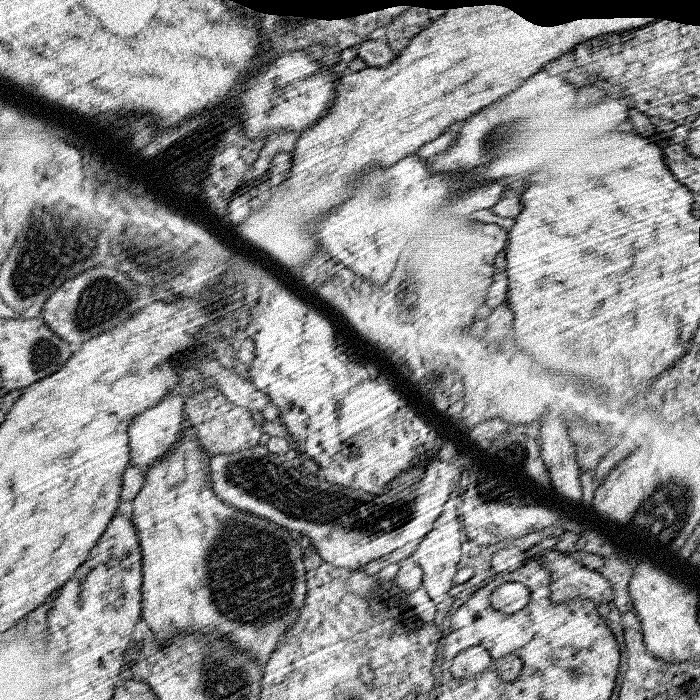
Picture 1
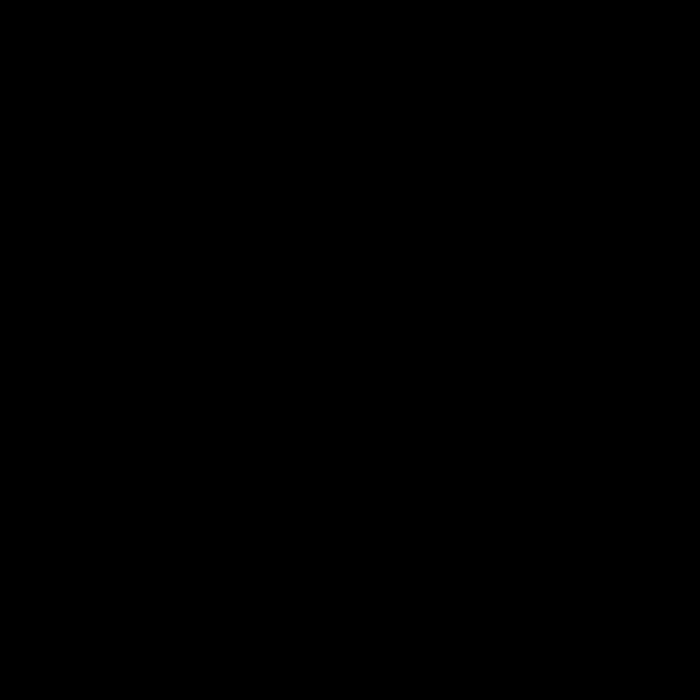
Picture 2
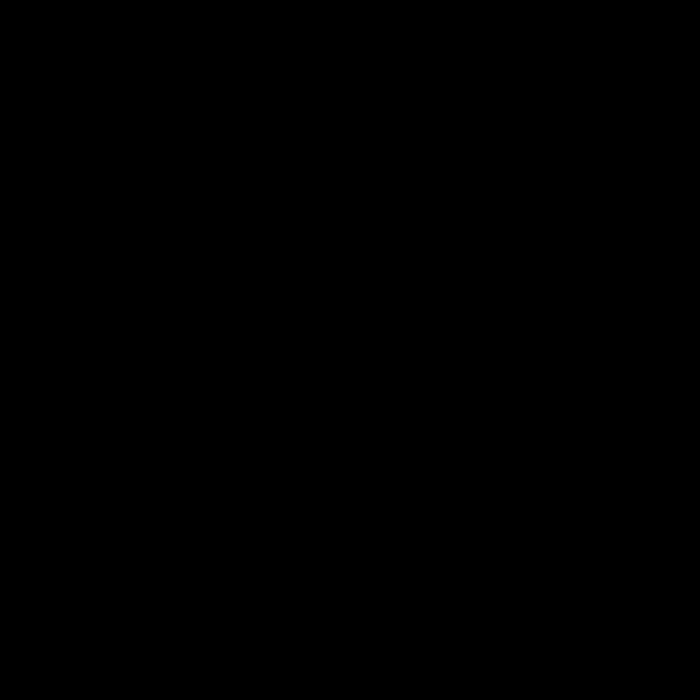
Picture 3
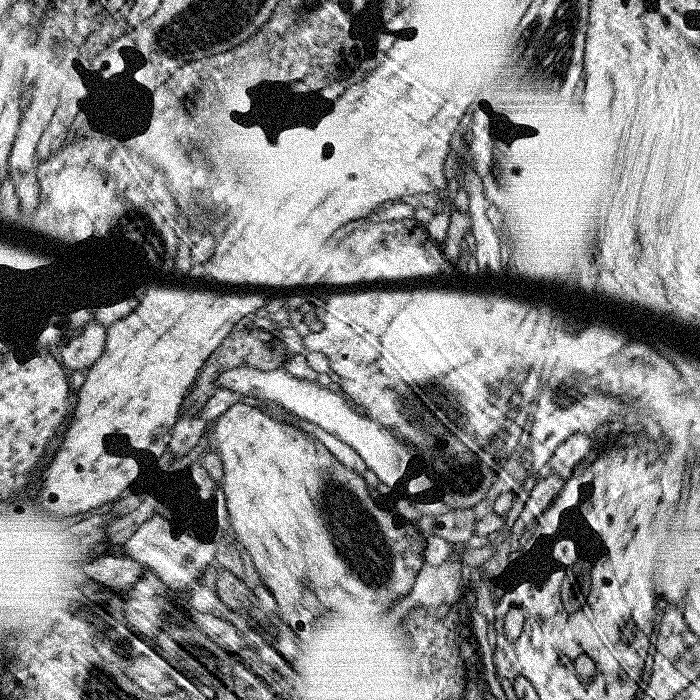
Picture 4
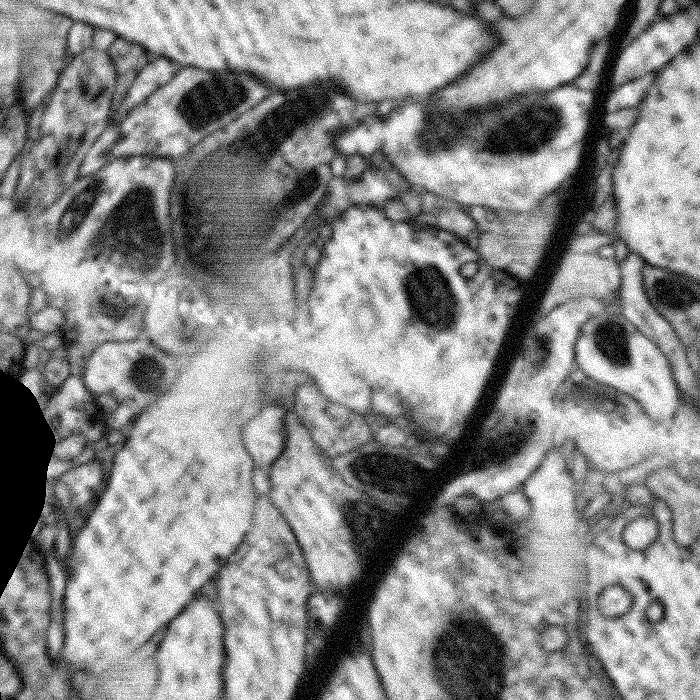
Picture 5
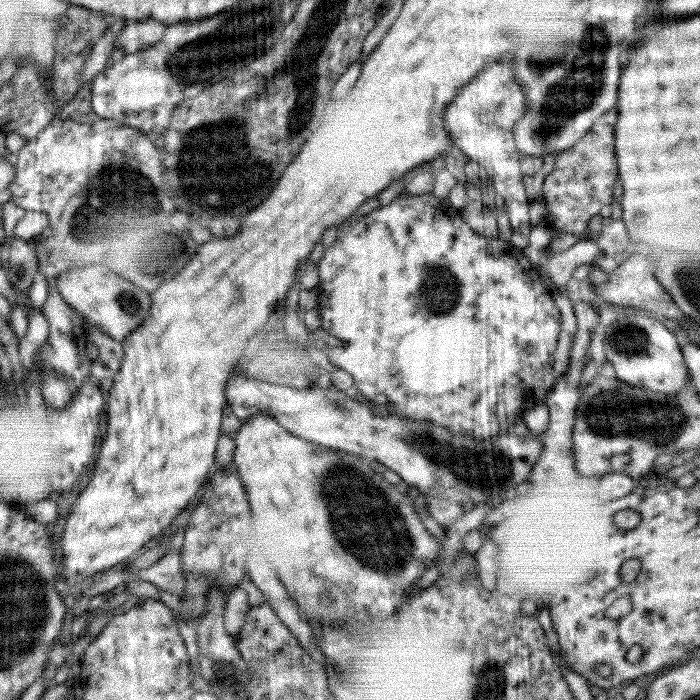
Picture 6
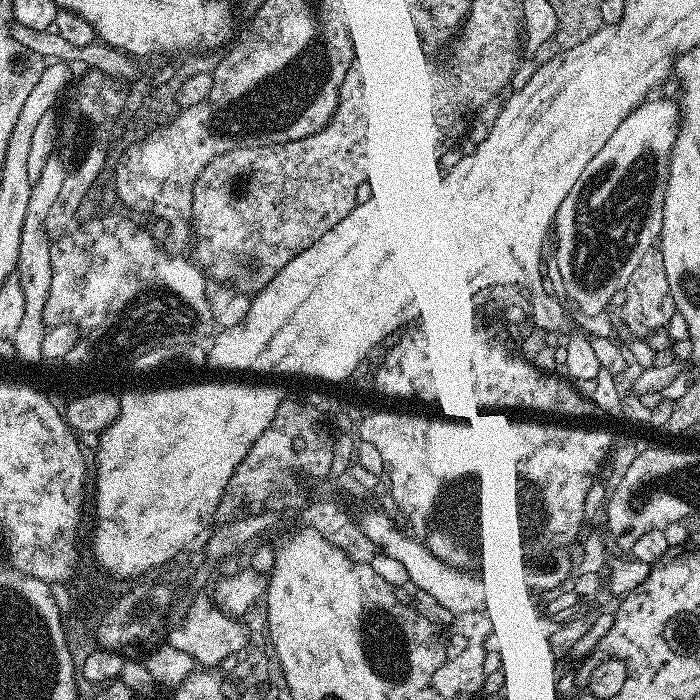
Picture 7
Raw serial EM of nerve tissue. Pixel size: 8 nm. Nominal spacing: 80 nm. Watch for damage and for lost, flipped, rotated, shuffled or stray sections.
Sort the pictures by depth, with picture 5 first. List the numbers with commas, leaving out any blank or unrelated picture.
5, 1, 6, 4, 7

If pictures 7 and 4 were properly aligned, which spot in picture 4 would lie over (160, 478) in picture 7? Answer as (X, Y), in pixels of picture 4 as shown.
(130, 409)

